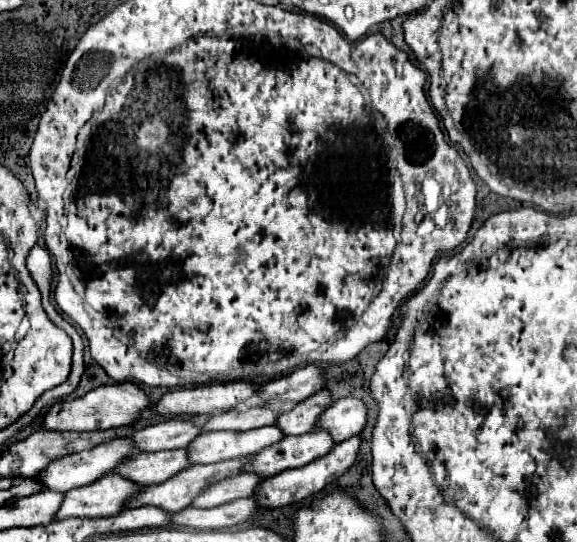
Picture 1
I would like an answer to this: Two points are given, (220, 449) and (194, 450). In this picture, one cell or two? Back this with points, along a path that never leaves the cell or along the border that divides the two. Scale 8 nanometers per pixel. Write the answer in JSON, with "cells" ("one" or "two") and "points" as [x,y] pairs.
{"cells":"one","points":[[206,452]]}

